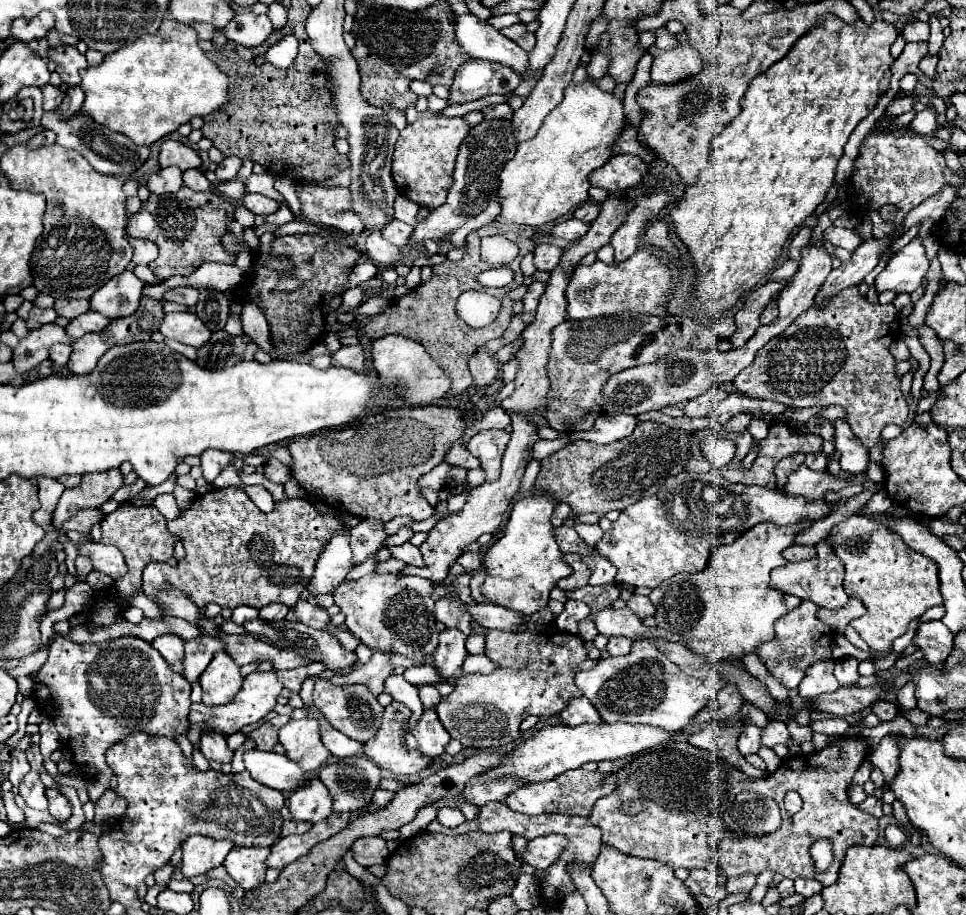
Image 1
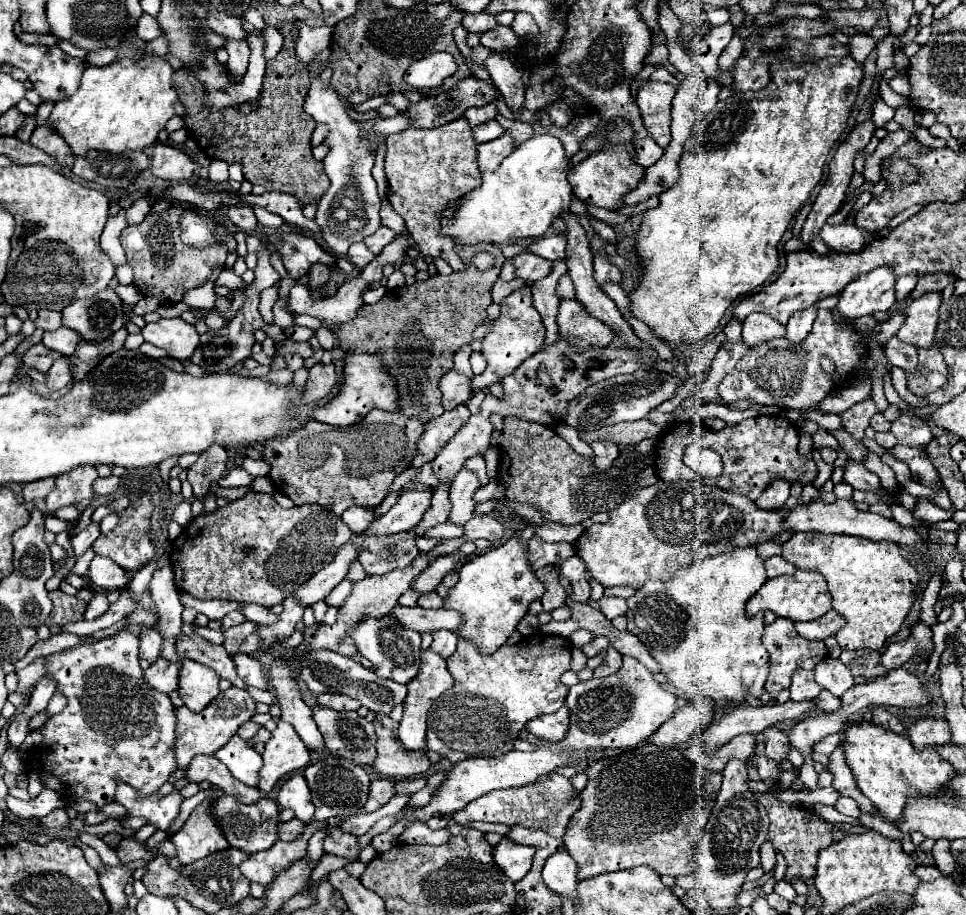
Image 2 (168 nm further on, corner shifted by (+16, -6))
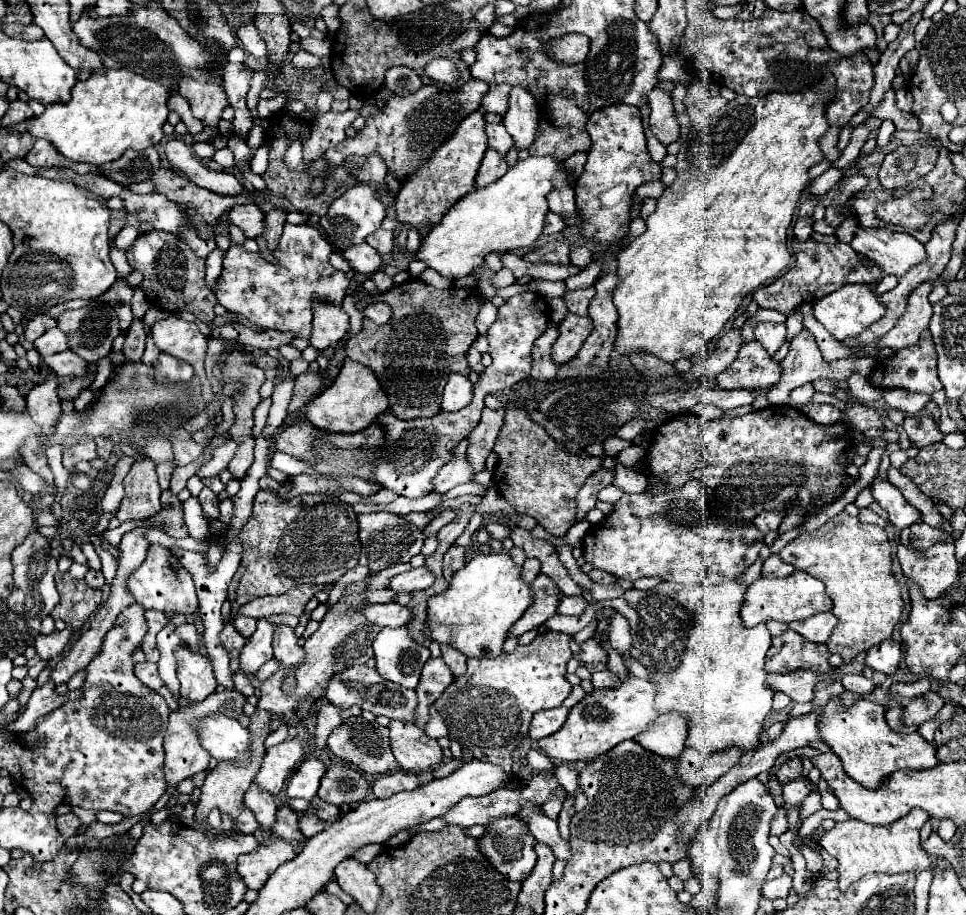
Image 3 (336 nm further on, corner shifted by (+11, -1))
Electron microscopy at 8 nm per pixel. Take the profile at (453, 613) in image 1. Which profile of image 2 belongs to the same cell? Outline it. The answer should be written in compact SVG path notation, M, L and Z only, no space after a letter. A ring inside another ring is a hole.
M438 629L438 631L432 633L432 637L434 637L434 641L432 641L430 649L436 651L436 653L440 653L442 657L450 657L450 655L456 651L456 641L458 641L458 637L456 637L454 631Z

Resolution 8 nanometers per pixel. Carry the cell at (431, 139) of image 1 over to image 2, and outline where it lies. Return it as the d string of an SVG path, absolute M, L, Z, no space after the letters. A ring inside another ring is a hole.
M460 117L454 123L446 123L446 125L434 127L434 129L410 127L406 131L388 135L386 147L388 147L388 153L386 153L386 169L384 171L386 171L386 179L388 179L388 201L390 201L390 205L406 221L406 229L412 235L414 243L416 243L416 247L420 249L422 255L442 257L452 265L454 271L462 271L466 265L456 255L452 237L440 233L438 215L440 215L440 211L446 209L448 201L454 201L454 199L466 195L468 191L476 189L482 183L478 163L476 163L476 141L472 137L472 129L470 129L468 121L464 117Z

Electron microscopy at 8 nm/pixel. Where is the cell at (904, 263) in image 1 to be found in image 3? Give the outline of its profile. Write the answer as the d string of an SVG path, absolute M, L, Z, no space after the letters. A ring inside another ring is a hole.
M845 284L837 292L817 300L815 304L815 318L837 338L845 340L847 336L863 332L867 326L877 322L885 314L885 306L877 302L875 292L867 284Z

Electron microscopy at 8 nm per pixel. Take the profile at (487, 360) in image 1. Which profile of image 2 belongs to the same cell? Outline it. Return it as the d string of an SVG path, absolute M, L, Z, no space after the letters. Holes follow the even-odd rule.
M456 369L448 371L442 381L440 381L440 391L442 391L442 405L444 409L454 409L456 405L466 403L472 397L470 391L470 379Z

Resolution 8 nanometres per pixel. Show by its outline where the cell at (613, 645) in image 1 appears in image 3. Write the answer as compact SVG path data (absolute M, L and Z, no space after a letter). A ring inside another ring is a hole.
M599 670L599 672L593 672L593 678L591 678L593 686L597 690L611 690L613 686L619 686L619 678L611 672L611 670Z

